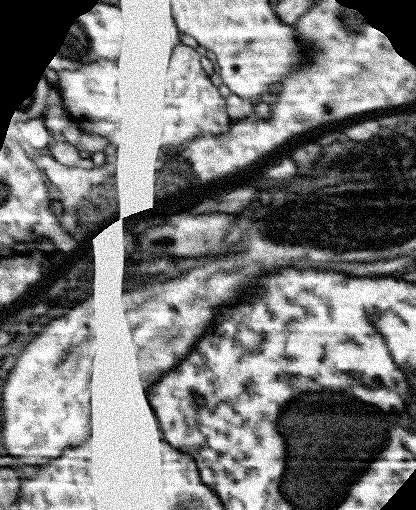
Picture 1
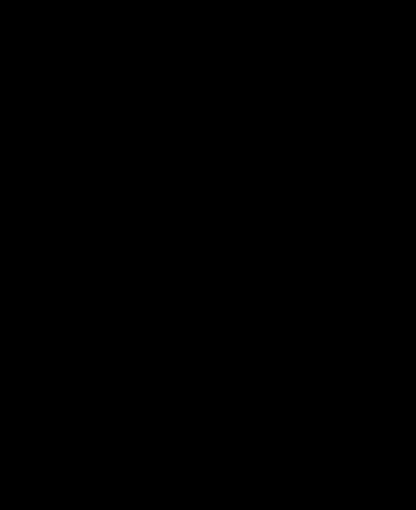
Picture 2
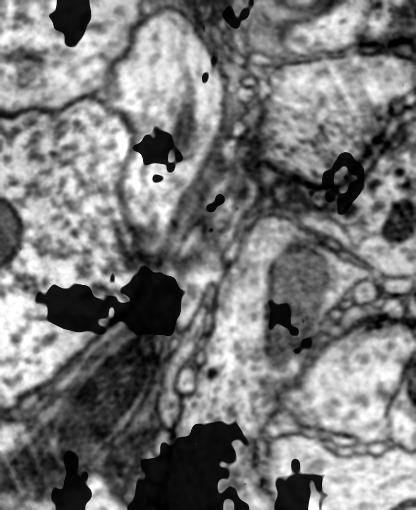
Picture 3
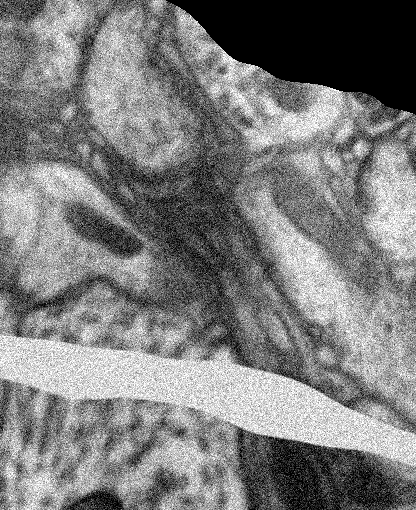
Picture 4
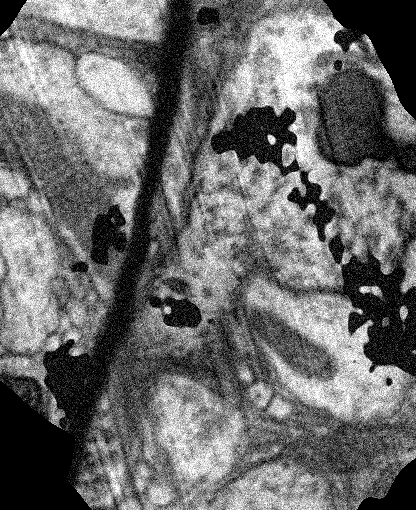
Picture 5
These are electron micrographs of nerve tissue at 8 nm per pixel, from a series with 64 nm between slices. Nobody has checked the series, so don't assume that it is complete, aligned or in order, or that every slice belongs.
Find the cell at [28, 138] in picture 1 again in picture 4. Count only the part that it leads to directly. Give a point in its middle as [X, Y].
[343, 135]

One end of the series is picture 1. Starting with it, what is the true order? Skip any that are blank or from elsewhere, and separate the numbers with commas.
1, 3, 4, 5

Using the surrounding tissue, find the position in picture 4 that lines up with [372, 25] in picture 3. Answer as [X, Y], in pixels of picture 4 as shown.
[70, 19]

